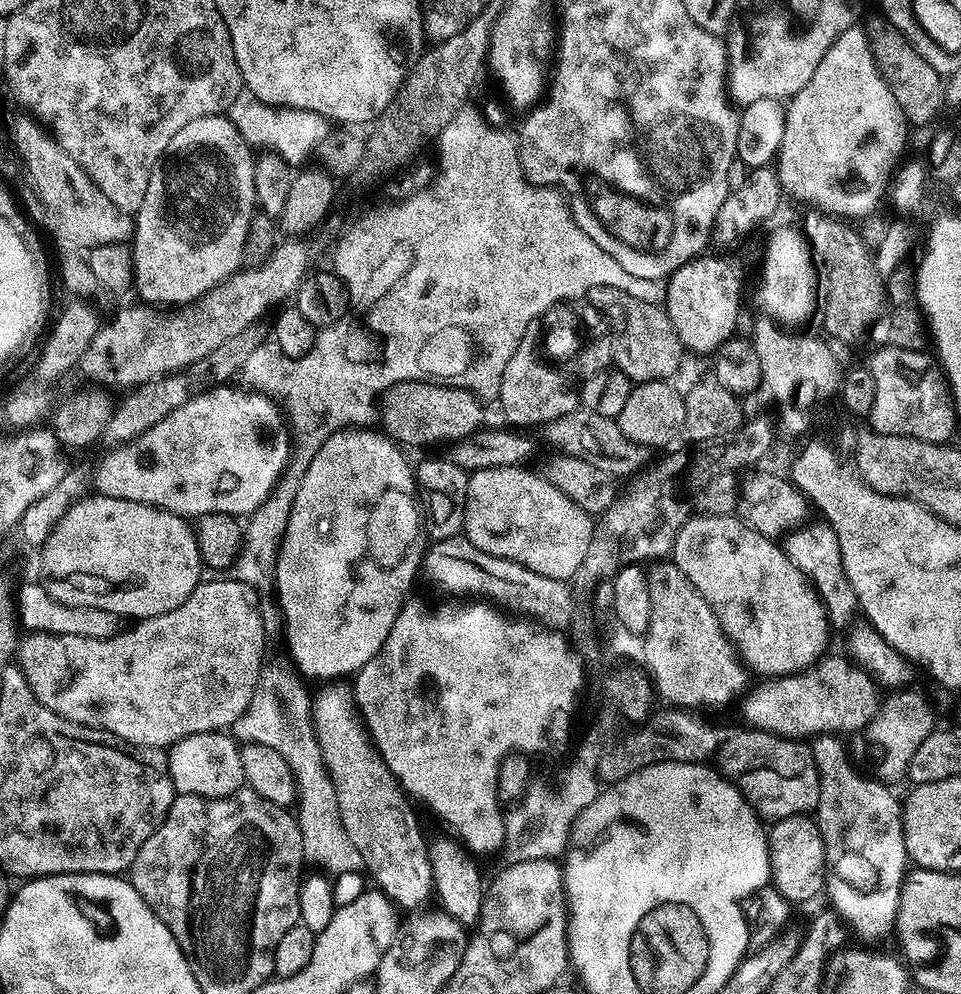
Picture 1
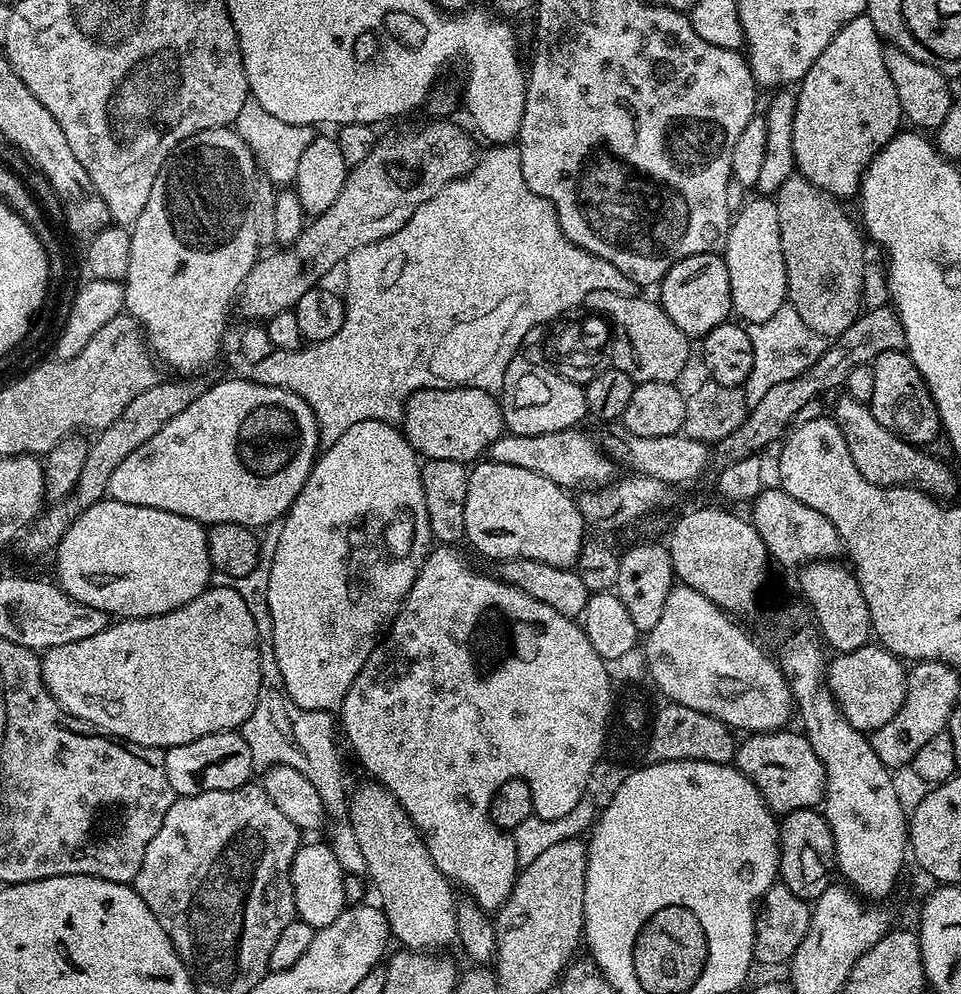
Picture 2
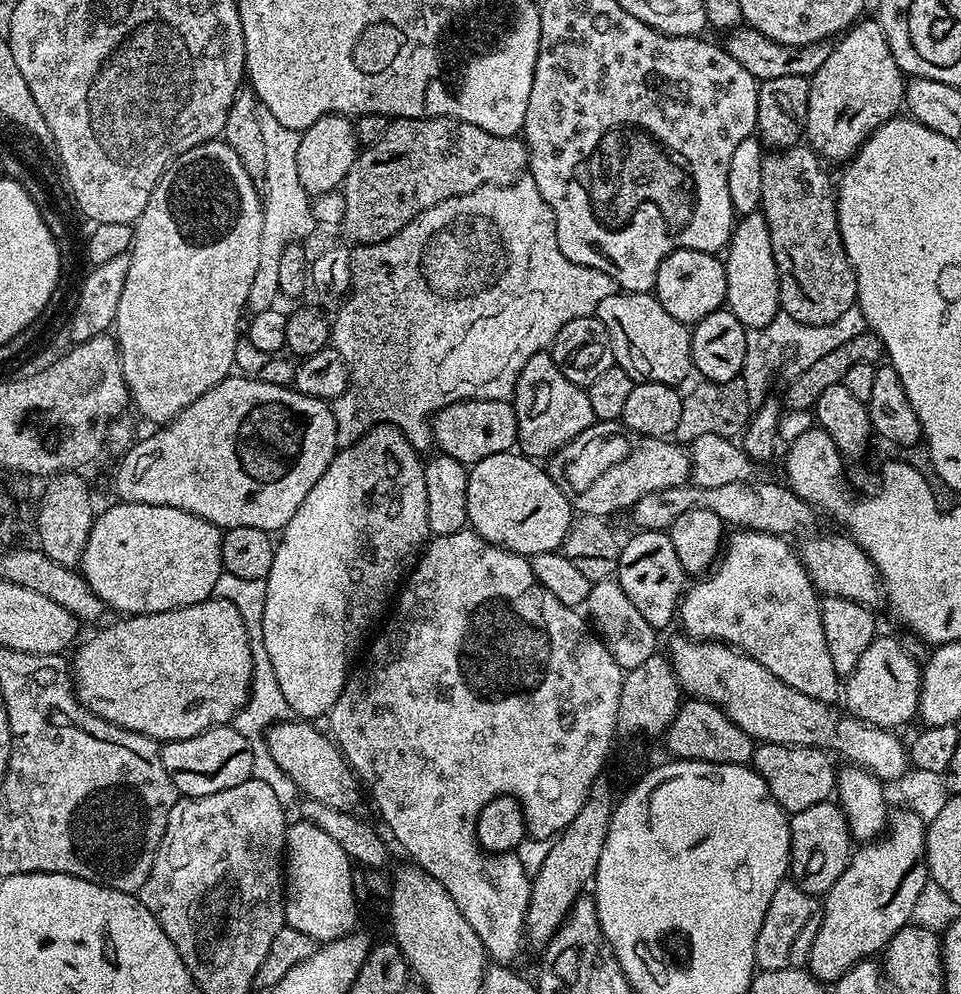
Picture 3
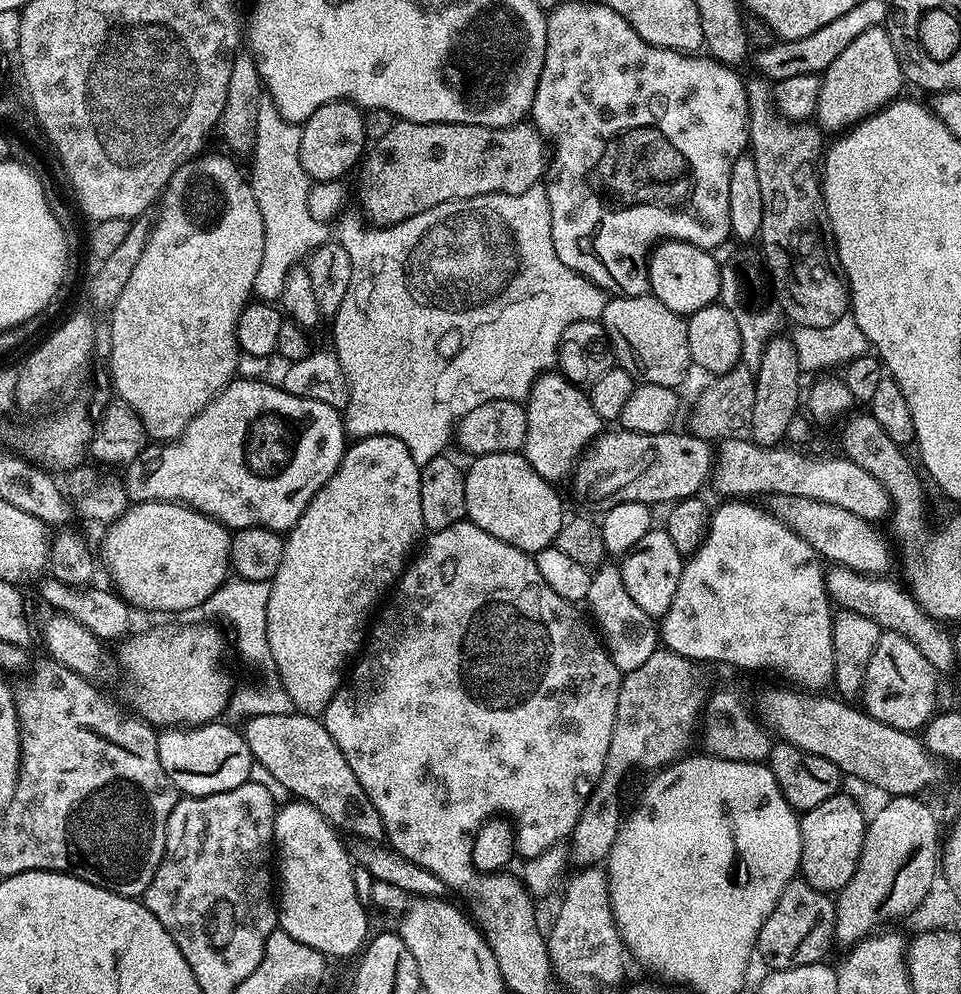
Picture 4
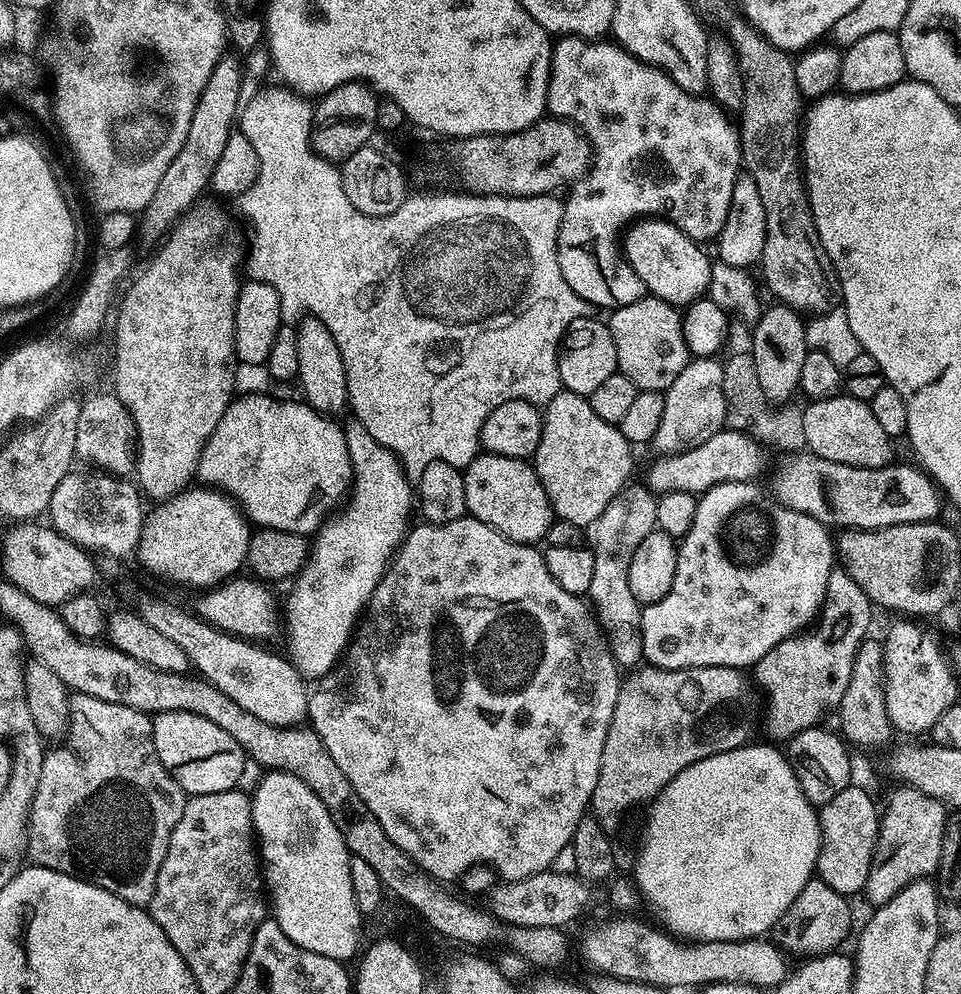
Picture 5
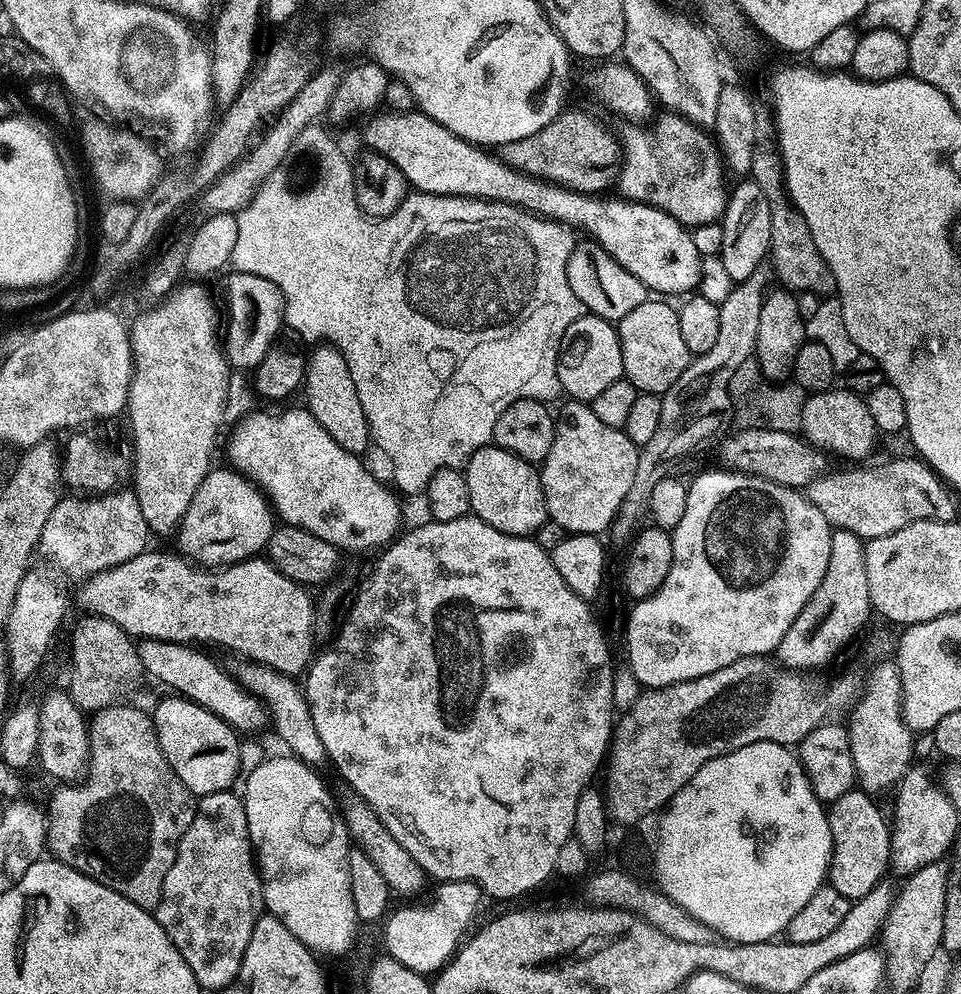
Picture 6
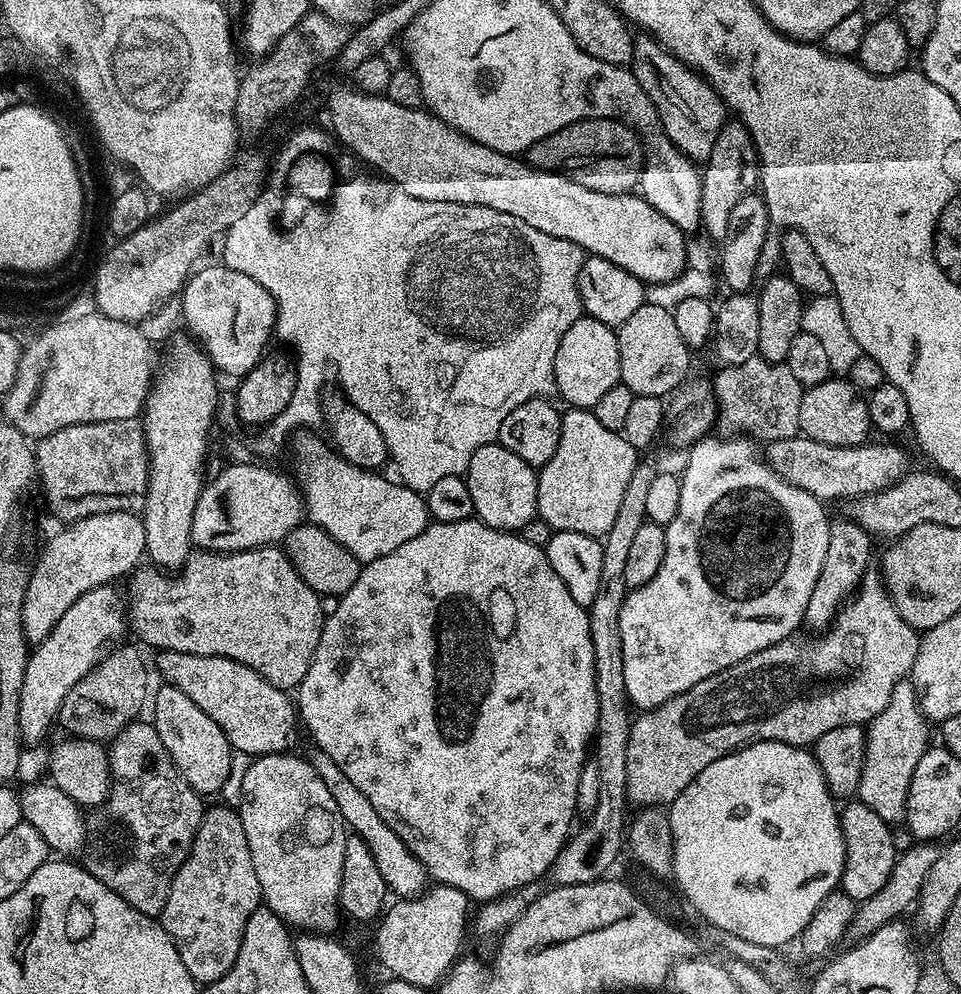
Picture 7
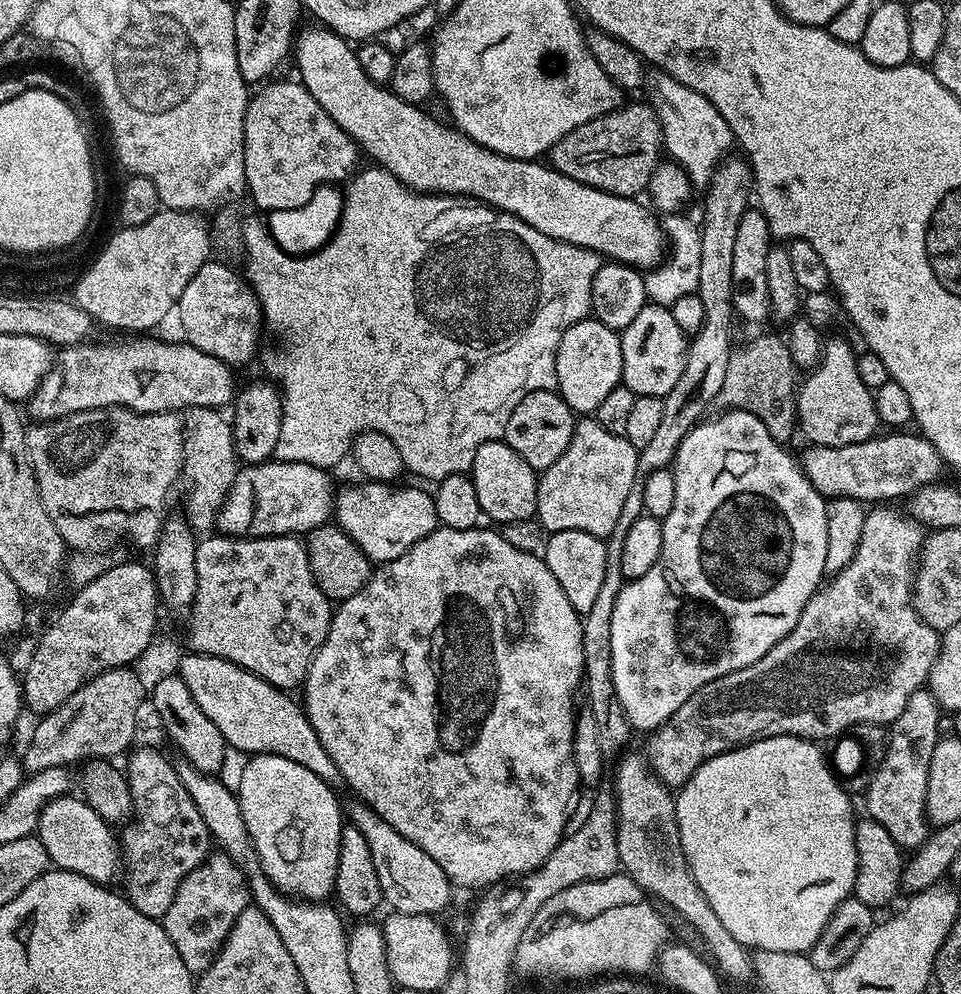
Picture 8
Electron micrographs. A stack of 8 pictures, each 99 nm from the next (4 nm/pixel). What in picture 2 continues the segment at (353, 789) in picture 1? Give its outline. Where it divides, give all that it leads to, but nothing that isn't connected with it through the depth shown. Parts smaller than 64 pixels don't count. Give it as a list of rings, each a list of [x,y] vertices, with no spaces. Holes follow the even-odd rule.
[[[367,782],[356,793],[352,792],[347,801],[348,821],[350,831],[358,840],[359,849],[366,858],[368,867],[367,879],[371,887],[380,891],[379,907],[383,909],[388,920],[388,930],[393,937],[401,940],[405,949],[422,952],[425,950],[444,950],[448,943],[455,941],[456,937],[456,906],[457,897],[452,897],[453,885],[441,875],[438,866],[428,853],[424,845],[424,838],[414,826],[414,822],[406,814],[406,810],[394,798],[390,789],[379,782]]]

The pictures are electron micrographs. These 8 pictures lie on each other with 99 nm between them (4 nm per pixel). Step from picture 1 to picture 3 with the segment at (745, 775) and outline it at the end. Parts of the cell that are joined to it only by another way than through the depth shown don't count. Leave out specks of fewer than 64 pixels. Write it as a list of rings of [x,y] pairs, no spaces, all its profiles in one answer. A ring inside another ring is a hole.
[[[760,744],[753,751],[751,767],[770,786],[770,794],[791,814],[806,810],[818,802],[829,799],[836,786],[837,765],[832,765],[833,757],[823,748],[803,748],[793,744]]]

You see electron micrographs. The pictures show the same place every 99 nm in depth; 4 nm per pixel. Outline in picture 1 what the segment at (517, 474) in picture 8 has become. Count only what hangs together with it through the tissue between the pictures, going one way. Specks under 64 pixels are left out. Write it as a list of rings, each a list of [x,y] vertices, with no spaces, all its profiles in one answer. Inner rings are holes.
[[[524,466],[491,468],[469,475],[463,535],[486,554],[513,560],[546,578],[571,581],[578,566],[582,566],[582,558],[586,558],[586,550],[590,550],[593,517],[573,500],[566,498],[558,486],[550,486],[550,482],[546,482],[543,476],[535,471],[527,472],[526,469]]]

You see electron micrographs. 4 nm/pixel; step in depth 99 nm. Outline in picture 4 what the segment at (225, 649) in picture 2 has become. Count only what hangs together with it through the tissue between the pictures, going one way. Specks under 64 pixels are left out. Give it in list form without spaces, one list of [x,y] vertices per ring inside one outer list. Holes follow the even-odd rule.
[[[168,628],[165,632],[144,632],[137,640],[132,639],[119,645],[118,660],[140,687],[138,712],[149,724],[199,726],[219,721],[225,715],[234,684],[220,673],[220,636],[214,629]]]

